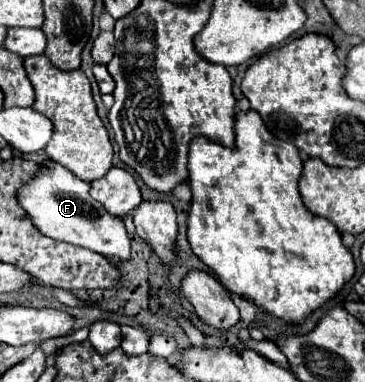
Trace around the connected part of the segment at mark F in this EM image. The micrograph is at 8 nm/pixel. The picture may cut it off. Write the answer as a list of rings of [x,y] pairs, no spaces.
[[[44,161],[40,173],[18,191],[18,201],[34,221],[34,225],[48,237],[86,247],[108,257],[114,263],[130,261],[130,237],[120,217],[110,215],[104,205],[90,197],[90,183],[78,179],[66,167],[54,161]]]

